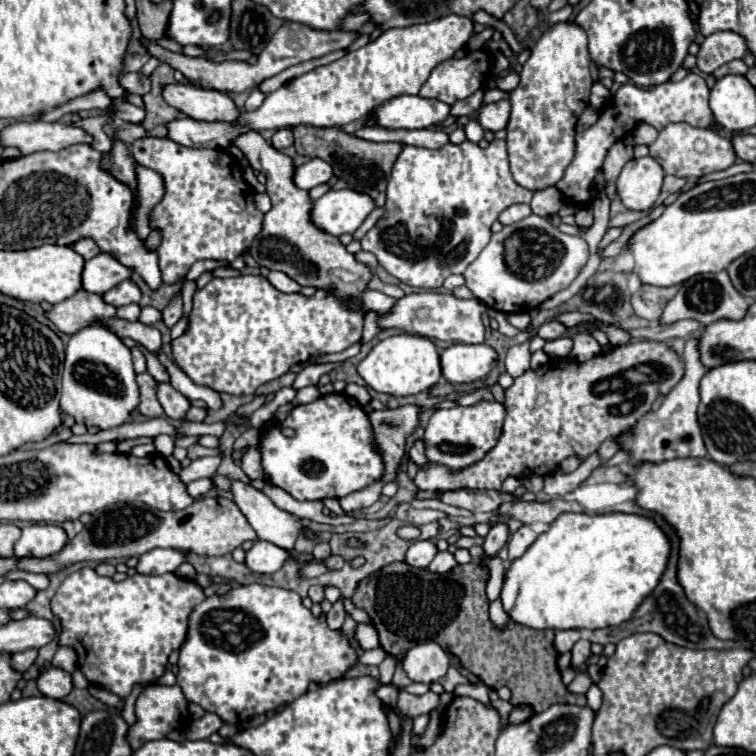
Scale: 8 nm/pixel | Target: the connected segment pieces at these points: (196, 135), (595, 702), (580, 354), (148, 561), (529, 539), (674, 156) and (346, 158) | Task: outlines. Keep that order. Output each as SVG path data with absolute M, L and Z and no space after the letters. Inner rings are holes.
M178 118L166 124L166 138L180 146L196 148L228 148L230 140L242 132L242 128L230 128L230 124L202 124L190 118Z
M593 684L586 693L587 706L597 712L602 704L602 692L597 685Z
M590 332L574 334L572 342L574 342L572 360L576 360L576 362L586 362L586 360L590 360L590 358L594 358L594 356L598 356L602 352L600 344L592 338Z
M156 548L138 558L136 572L138 574L166 574L174 572L184 562L184 552L178 552L174 548Z
M520 526L512 538L508 540L508 554L510 554L510 560L522 556L526 552L526 548L536 540L536 532L530 528L530 526Z
M686 122L668 124L660 130L654 144L650 144L650 156L662 166L670 176L694 180L710 172L720 172L736 162L730 138L722 138L714 128L696 128Z
M294 126L294 146L298 154L308 158L322 158L334 166L334 176L348 180L348 186L358 192L366 192L376 200L376 206L382 206L386 200L386 184L390 178L390 170L402 152L404 144L400 142L366 142L352 134L344 134L338 128L314 128L314 126ZM310 134L310 150L304 150L304 138Z

